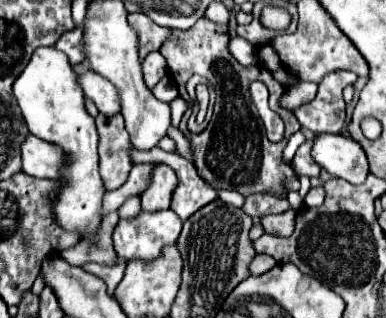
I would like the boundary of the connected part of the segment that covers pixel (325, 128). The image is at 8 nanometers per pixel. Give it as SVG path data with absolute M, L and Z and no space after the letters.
M352 71L328 73L320 81L314 101L294 111L300 125L314 133L340 133L346 127L346 105L342 99L342 89L354 81L356 73Z

